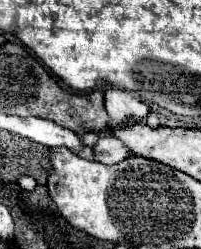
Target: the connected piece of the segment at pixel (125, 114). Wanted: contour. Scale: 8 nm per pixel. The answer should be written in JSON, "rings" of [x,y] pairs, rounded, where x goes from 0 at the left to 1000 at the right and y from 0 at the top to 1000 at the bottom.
{"rings":[[[587,353],[517,361],[517,426],[557,498],[687,490],[687,482],[716,482],[746,450],[736,418],[667,394],[647,369],[587,361]]]}

